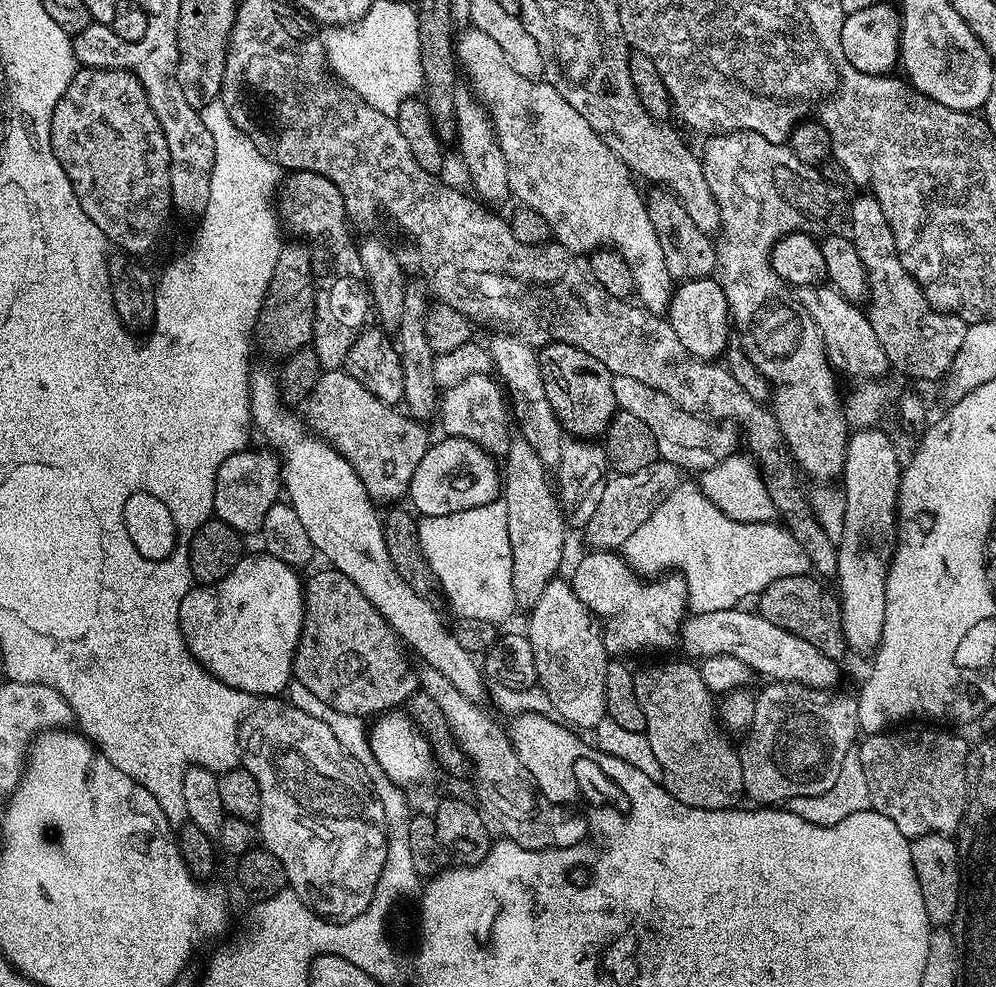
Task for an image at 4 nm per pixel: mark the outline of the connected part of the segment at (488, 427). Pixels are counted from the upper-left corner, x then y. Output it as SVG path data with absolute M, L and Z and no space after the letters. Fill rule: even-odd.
M470 374L468 378L462 378L456 386L450 386L443 389L440 398L440 407L438 409L438 421L444 427L442 430L444 436L461 436L467 440L487 449L493 454L504 454L508 451L510 435L508 436L508 406L504 402L504 396L500 393L501 385L492 381L493 377L488 374Z

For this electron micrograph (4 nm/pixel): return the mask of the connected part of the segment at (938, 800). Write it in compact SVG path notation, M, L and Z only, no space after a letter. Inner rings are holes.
M928 726L932 728L903 728L897 730L888 730L883 733L871 733L861 741L858 751L860 761L862 762L862 770L866 770L866 786L870 786L870 808L873 812L881 812L886 818L890 818L890 822L894 822L894 826L898 826L898 830L902 830L902 834L909 838L917 836L935 836L937 834L956 834L959 833L960 825L964 822L964 811L968 808L968 754L970 751L969 744L956 734L938 730L936 726Z

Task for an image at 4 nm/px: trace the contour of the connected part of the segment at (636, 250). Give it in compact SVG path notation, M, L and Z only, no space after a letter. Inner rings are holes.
M469 27L467 31L461 31L456 37L456 59L463 75L465 72L472 83L471 91L492 120L492 129L496 131L502 154L512 172L510 186L513 197L523 207L538 210L538 214L546 218L555 243L566 246L571 252L591 254L609 247L622 254L630 266L630 274L634 274L635 295L639 303L654 315L664 316L668 303L672 301L674 281L670 270L666 270L662 242L658 242L658 234L654 234L654 222L650 222L645 197L642 192L640 196L639 190L632 185L634 173L622 163L618 154L614 154L614 150L610 150L610 146L606 146L590 122L586 122L586 118L578 114L578 110L574 110L574 106L570 106L562 94L558 94L555 84L518 74L494 38L489 38L474 27Z

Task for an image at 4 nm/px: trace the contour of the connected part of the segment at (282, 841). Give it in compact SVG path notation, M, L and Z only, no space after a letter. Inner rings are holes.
M264 698L240 721L238 744L240 764L258 782L262 790L262 810L258 821L258 836L282 862L288 888L306 901L313 912L337 921L349 920L374 898L388 849L388 823L384 807L374 791L374 784L364 777L360 764L349 749L334 738L334 730L310 714L302 714L284 698Z

